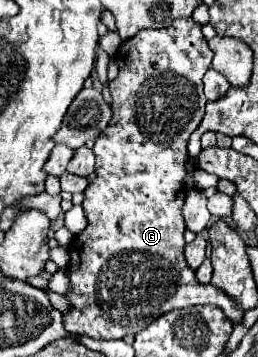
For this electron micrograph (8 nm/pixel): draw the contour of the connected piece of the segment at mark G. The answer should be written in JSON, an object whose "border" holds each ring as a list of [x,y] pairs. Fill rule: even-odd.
{"border":[[[192,18],[176,20],[168,28],[140,30],[134,38],[124,40],[116,52],[118,76],[110,82],[112,94],[112,124],[96,138],[96,180],[84,190],[84,214],[88,226],[70,242],[70,264],[68,278],[70,290],[64,294],[70,308],[64,314],[64,328],[68,332],[86,334],[94,340],[118,340],[126,334],[138,334],[152,320],[162,314],[196,306],[216,304],[232,322],[242,320],[240,306],[214,286],[202,286],[194,270],[184,260],[184,218],[182,206],[186,188],[186,144],[190,134],[198,128],[206,96],[202,92],[202,76],[210,68],[212,50],[208,48],[200,24]]]}

